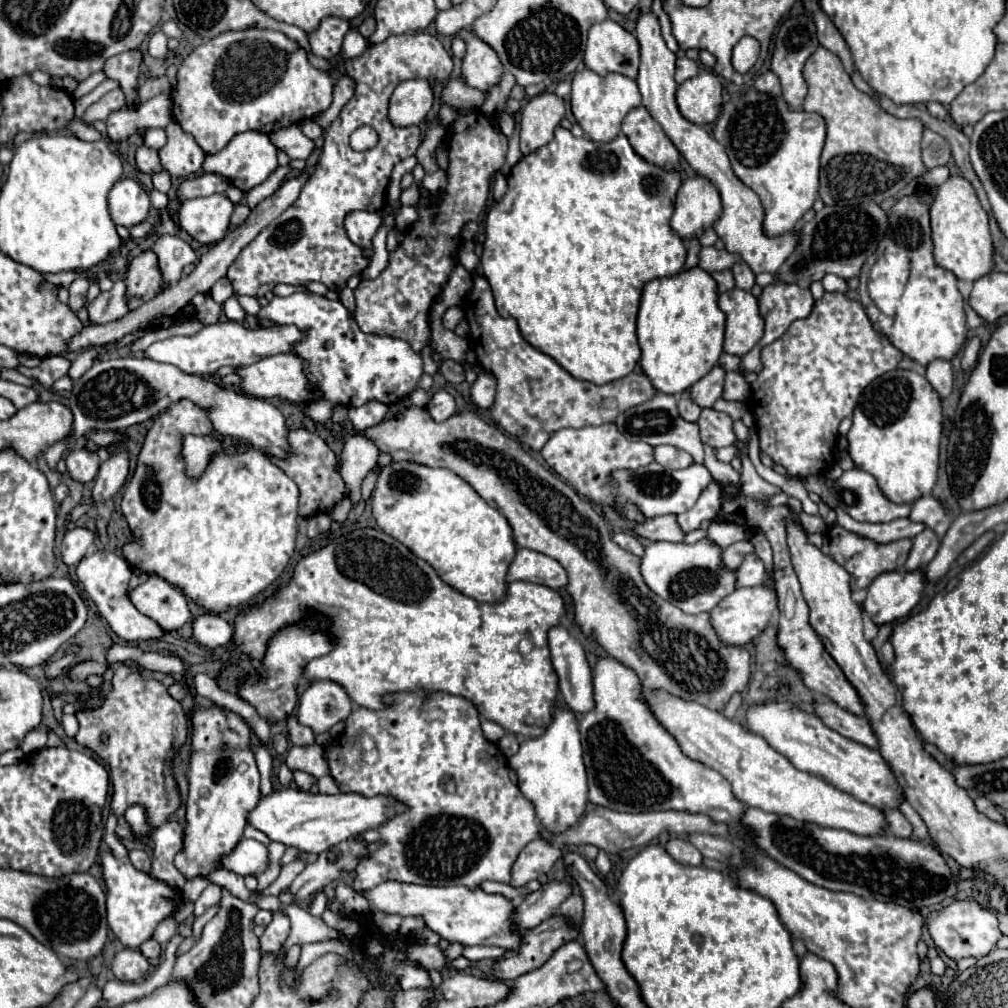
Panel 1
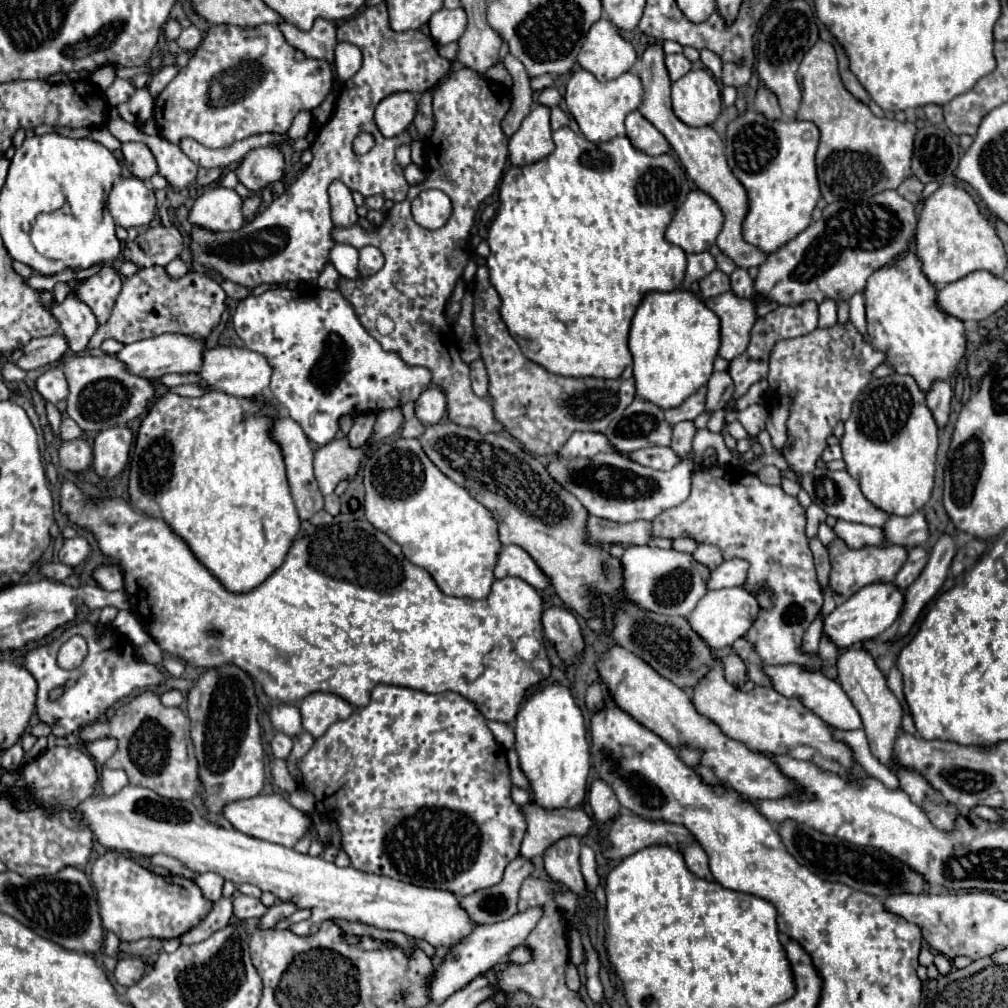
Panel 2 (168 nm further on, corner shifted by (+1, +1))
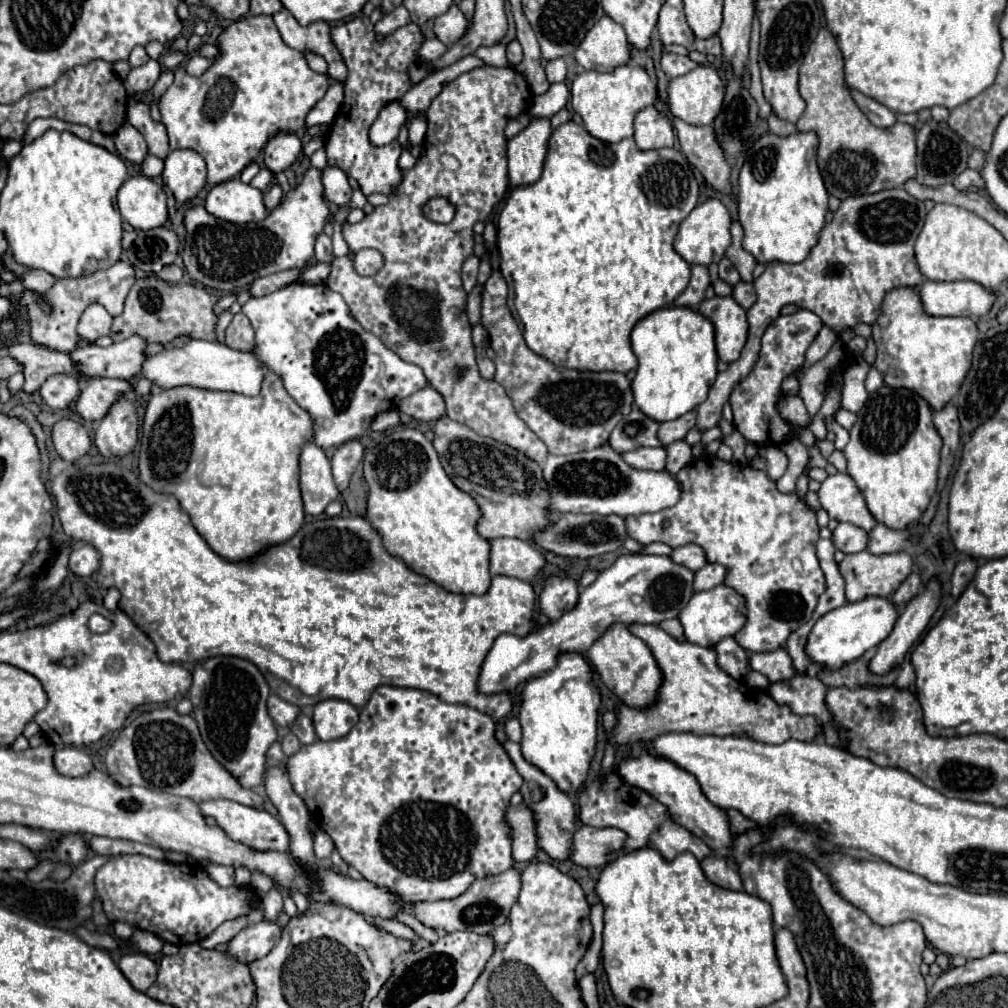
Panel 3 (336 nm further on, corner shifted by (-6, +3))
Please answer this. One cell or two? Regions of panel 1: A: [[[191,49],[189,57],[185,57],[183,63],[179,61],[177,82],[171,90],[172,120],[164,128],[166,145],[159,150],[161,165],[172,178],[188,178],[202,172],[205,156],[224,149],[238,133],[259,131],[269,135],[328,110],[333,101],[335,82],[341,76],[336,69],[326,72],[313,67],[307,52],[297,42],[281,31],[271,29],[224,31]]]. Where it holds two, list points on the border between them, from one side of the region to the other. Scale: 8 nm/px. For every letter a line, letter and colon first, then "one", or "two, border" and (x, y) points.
A: two, border (172, 120), (190, 134), (196, 144), (206, 154)

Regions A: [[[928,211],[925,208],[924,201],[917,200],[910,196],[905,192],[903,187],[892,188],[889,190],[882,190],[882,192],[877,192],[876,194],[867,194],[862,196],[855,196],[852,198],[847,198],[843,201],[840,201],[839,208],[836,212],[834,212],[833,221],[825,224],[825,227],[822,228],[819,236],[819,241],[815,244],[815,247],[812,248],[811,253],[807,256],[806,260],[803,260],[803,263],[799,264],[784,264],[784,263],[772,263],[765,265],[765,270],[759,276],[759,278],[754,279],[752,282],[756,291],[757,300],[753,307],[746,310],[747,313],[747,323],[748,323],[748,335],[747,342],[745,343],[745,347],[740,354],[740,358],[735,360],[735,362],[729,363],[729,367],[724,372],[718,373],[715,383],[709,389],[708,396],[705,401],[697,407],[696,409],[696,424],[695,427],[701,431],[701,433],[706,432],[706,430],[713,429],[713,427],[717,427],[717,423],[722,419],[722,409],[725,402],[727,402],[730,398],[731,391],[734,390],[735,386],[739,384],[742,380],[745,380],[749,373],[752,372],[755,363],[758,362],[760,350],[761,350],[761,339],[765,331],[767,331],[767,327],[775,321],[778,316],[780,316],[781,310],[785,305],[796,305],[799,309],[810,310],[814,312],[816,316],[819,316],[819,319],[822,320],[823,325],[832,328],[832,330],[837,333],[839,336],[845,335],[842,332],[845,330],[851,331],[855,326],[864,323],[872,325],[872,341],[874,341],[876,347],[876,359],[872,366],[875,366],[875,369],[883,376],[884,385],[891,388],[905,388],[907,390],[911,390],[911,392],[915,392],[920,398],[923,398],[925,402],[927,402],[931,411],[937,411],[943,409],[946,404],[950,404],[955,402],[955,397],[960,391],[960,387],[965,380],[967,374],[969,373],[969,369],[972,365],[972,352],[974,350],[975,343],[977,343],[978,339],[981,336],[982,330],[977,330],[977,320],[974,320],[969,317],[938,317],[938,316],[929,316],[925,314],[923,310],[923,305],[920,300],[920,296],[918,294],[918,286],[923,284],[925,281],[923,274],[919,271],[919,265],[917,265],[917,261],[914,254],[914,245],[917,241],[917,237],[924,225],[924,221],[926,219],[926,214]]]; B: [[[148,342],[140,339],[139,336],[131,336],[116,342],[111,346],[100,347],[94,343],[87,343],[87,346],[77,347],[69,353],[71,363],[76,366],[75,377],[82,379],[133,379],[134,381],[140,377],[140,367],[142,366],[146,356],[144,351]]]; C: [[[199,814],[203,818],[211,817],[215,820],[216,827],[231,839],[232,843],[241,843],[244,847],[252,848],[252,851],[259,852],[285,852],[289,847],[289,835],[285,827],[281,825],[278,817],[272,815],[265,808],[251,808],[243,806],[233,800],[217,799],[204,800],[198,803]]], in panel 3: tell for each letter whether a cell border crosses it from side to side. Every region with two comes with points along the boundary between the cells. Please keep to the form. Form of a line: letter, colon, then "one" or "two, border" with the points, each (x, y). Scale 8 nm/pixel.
A: two, border (916, 290), (909, 286), (891, 289), (882, 299), (880, 312), (872, 325)
B: one
C: one

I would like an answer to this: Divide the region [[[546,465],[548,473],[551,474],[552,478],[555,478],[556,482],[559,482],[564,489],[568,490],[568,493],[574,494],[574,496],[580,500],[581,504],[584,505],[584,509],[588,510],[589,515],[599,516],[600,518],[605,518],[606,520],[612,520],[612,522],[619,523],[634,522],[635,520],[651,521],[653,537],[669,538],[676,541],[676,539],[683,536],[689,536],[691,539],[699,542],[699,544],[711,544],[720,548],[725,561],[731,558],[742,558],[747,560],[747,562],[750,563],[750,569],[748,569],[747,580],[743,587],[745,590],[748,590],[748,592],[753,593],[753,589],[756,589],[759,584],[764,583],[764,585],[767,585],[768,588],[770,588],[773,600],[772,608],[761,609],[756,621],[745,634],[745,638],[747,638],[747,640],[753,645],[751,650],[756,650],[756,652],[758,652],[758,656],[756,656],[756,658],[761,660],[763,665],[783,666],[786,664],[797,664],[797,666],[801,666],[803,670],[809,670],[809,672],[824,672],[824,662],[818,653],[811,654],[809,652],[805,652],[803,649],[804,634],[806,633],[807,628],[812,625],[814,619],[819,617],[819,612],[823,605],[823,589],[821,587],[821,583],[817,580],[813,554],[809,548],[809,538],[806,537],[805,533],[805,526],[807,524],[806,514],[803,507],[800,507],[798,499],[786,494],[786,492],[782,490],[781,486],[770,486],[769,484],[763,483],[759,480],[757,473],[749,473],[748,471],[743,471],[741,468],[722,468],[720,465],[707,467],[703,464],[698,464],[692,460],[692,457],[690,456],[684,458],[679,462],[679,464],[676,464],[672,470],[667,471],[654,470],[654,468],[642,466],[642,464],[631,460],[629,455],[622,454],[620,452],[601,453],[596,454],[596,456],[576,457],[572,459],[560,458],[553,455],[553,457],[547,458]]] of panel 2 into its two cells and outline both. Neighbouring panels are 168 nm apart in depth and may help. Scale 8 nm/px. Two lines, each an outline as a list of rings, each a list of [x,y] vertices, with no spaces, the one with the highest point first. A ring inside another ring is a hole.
[[[620,452],[601,453],[596,454],[596,456],[572,459],[553,455],[553,457],[547,458],[546,465],[552,478],[555,478],[556,482],[559,482],[564,489],[568,490],[568,493],[574,494],[584,505],[584,509],[588,510],[589,515],[619,523],[634,522],[635,520],[651,521],[659,514],[664,513],[664,510],[682,504],[690,496],[692,477],[703,466],[703,464],[698,464],[689,456],[676,464],[672,470],[654,470],[654,468],[634,462],[629,458],[629,455]]]
[[[720,465],[701,466],[692,477],[692,488],[688,499],[682,504],[664,510],[652,522],[653,537],[669,538],[673,541],[689,536],[699,544],[711,544],[722,550],[725,561],[731,558],[742,558],[750,563],[745,590],[753,593],[753,589],[764,583],[772,593],[773,606],[761,609],[756,621],[745,634],[745,638],[758,652],[758,660],[763,665],[783,666],[797,664],[809,672],[824,672],[824,662],[818,653],[811,654],[803,649],[803,637],[814,619],[819,617],[823,605],[823,589],[817,580],[813,554],[806,537],[806,514],[800,507],[798,499],[782,490],[781,486],[769,485],[759,480],[757,473],[749,473],[741,468],[722,468]]]

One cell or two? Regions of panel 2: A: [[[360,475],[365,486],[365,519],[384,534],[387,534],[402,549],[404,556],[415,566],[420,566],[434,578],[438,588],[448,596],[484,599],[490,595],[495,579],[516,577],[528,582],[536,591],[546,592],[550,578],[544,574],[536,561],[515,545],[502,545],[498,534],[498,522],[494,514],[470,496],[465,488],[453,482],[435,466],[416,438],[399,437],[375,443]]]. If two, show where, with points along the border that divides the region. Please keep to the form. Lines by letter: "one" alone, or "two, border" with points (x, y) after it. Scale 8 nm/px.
A: two, border (503, 545), (493, 569), (493, 576), (495, 578)

